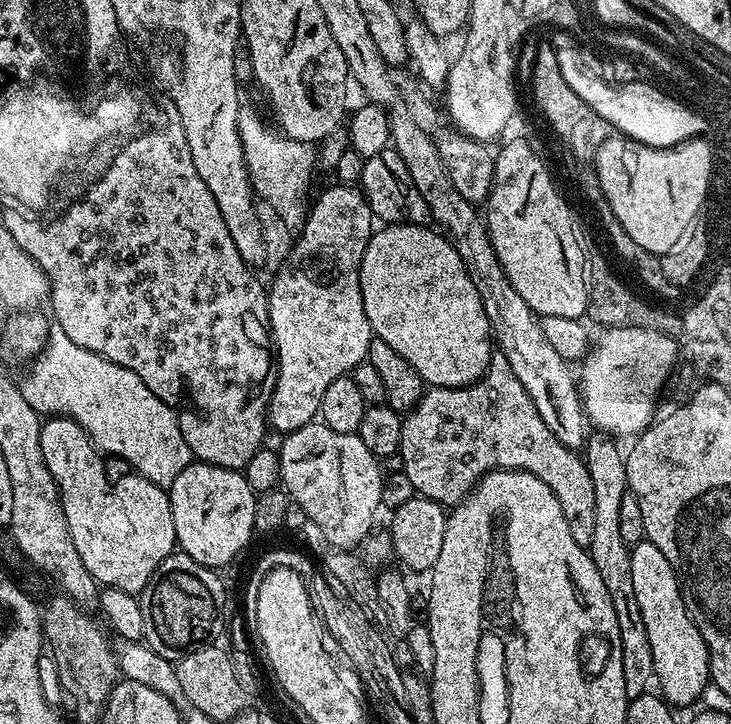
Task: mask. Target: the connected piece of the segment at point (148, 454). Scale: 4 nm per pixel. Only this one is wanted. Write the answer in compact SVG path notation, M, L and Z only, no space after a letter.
M55 326L49 327L48 341L29 364L32 365L29 366L24 380L19 381L20 393L41 417L66 416L78 422L78 426L86 430L86 434L101 453L125 460L131 471L165 490L172 487L174 478L178 478L178 474L182 474L188 464L193 463L190 446L186 446L186 438L182 438L177 409L162 402L162 398L158 398L154 390L150 390L150 386L146 386L146 382L142 382L142 378L134 374L134 370L126 370L126 366L118 366L90 350L82 350L82 346L77 346L75 342L70 342L70 338L66 338L66 330Z

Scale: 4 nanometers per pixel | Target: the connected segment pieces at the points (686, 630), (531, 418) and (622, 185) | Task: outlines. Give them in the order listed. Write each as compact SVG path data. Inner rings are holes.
M646 538L631 545L630 570L634 581L634 598L638 598L638 610L642 610L642 622L646 622L646 634L650 634L650 651L654 654L654 680L660 688L659 695L669 705L692 704L701 699L708 685L708 651L706 642L694 626L680 593L680 579L666 562L666 554L658 550Z
M498 350L493 351L492 360L483 376L474 384L465 388L433 388L429 387L420 395L420 400L411 412L403 417L402 442L398 453L399 467L403 474L413 483L416 494L430 498L445 506L455 506L468 497L477 482L487 472L496 468L513 468L534 474L554 490L554 498L562 506L562 514L566 514L566 522L570 526L570 534L574 534L574 542L588 549L590 538L594 538L594 485L590 482L590 470L583 459L573 449L568 448L554 434L550 434L550 426L542 422L542 414L534 410L534 402L530 402L530 394L526 394L522 382L514 370L510 370L510 362Z
M627 136L624 140L608 140L599 150L600 180L604 180L604 197L614 210L614 218L622 222L622 230L639 246L661 254L667 243L679 236L704 196L707 149L700 144L683 144L672 152L651 152Z

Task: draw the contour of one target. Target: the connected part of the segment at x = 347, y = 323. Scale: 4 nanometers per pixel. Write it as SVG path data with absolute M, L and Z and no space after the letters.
M333 183L333 188L328 188L320 197L311 201L308 209L308 221L304 223L304 231L295 237L296 245L292 248L292 253L288 256L288 264L292 268L284 268L272 280L272 288L267 289L268 294L268 331L272 337L272 347L274 349L274 359L276 361L276 385L272 391L272 397L268 403L267 423L279 434L287 434L298 430L299 427L306 426L308 423L317 419L322 394L334 382L334 378L342 378L353 372L359 364L365 363L370 350L370 342L373 340L372 327L366 318L366 310L362 306L362 288L360 286L360 263L362 254L368 245L368 239L372 237L374 231L374 217L368 200L359 187L350 184Z

